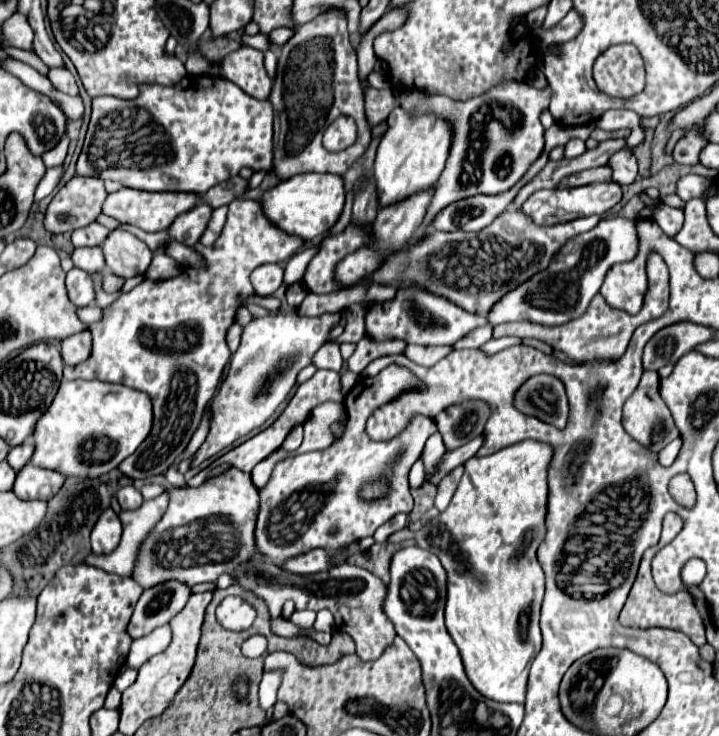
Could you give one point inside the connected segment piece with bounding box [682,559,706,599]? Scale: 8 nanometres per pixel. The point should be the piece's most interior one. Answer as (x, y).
(694, 572)

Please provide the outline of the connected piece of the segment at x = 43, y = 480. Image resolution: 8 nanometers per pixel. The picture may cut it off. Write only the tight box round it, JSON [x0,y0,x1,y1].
[12,465,66,501]

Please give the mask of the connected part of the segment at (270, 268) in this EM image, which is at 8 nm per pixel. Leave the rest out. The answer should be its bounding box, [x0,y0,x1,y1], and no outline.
[250,263,284,297]

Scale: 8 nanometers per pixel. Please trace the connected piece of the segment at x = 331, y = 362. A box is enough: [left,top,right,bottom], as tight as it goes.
[312,341,342,369]

